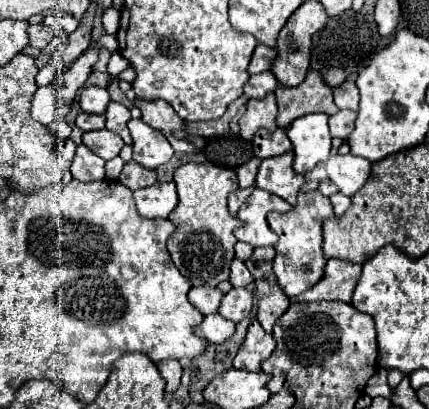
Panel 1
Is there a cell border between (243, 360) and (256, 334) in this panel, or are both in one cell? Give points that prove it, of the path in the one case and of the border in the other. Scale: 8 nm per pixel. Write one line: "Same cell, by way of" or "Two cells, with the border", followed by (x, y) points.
Same cell, by way of (246, 347)

